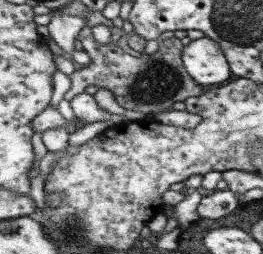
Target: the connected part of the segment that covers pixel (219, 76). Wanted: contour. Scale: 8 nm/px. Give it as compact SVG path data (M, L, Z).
M208 36L191 40L181 51L181 62L190 78L199 85L218 86L231 75L223 50Z

